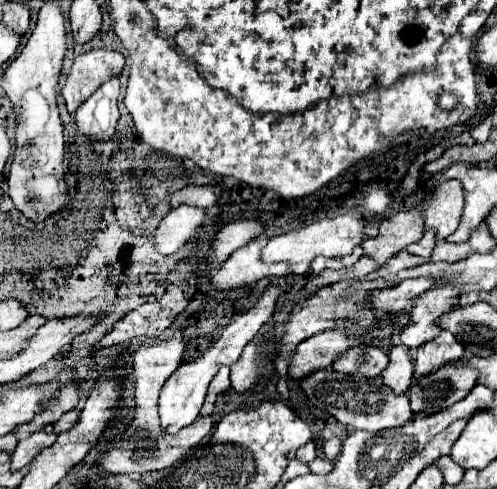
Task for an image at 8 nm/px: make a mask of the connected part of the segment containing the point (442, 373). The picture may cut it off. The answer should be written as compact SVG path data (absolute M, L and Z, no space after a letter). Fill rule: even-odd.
M444 365L422 379L414 379L410 387L410 407L416 413L438 413L442 409L448 409L456 401L464 399L476 383L476 369L468 365Z

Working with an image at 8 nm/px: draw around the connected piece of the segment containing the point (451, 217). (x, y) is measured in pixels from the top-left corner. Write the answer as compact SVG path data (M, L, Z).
M456 179L444 181L432 195L426 197L426 201L428 205L420 205L426 215L426 227L434 229L438 239L446 239L456 231L464 211L462 183Z

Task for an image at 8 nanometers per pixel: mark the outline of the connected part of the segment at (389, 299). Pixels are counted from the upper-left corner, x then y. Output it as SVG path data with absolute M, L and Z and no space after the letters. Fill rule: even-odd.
M420 277L420 279L406 279L390 289L380 289L372 293L372 307L378 309L378 315L396 313L396 311L410 311L414 299L420 297L424 291L436 285L434 277Z

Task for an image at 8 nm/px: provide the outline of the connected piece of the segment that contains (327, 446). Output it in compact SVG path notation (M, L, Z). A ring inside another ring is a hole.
M332 438L331 440L324 442L323 451L330 460L334 460L342 448L342 441L338 438Z

